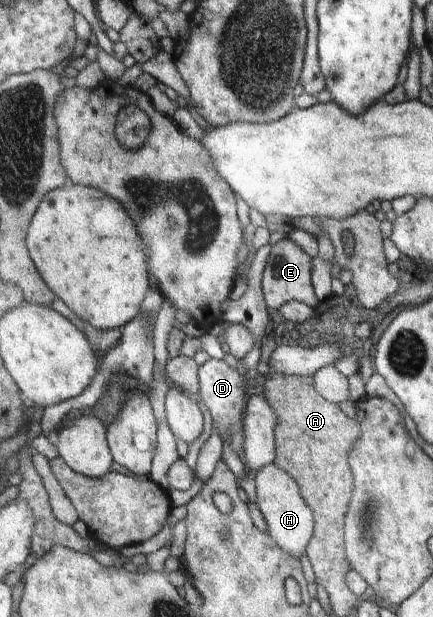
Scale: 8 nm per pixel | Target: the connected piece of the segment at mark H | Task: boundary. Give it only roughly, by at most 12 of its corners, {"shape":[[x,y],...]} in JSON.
{"shape":[[275,463],[257,472],[269,535],[300,559],[315,532],[302,488]]}

